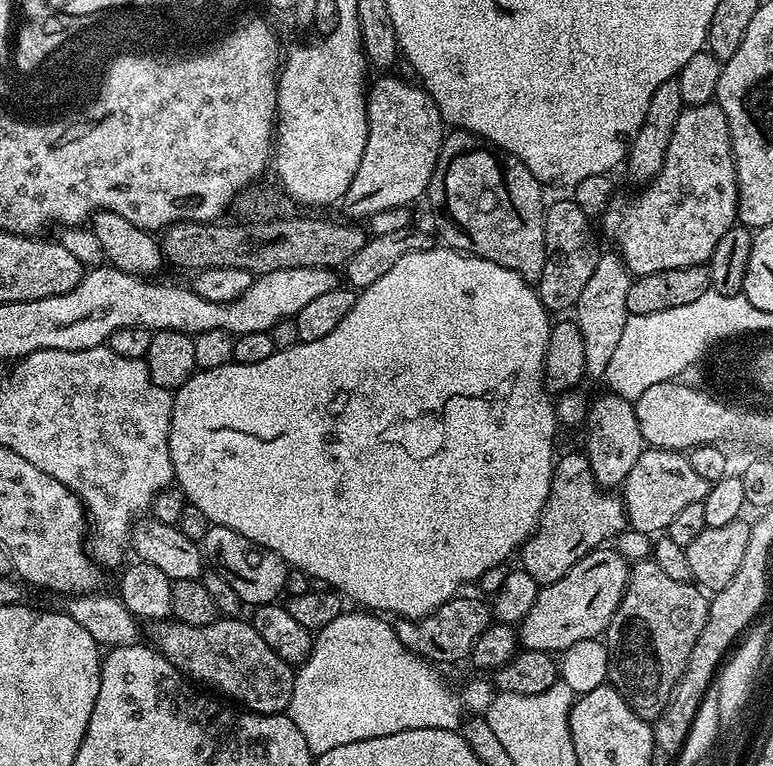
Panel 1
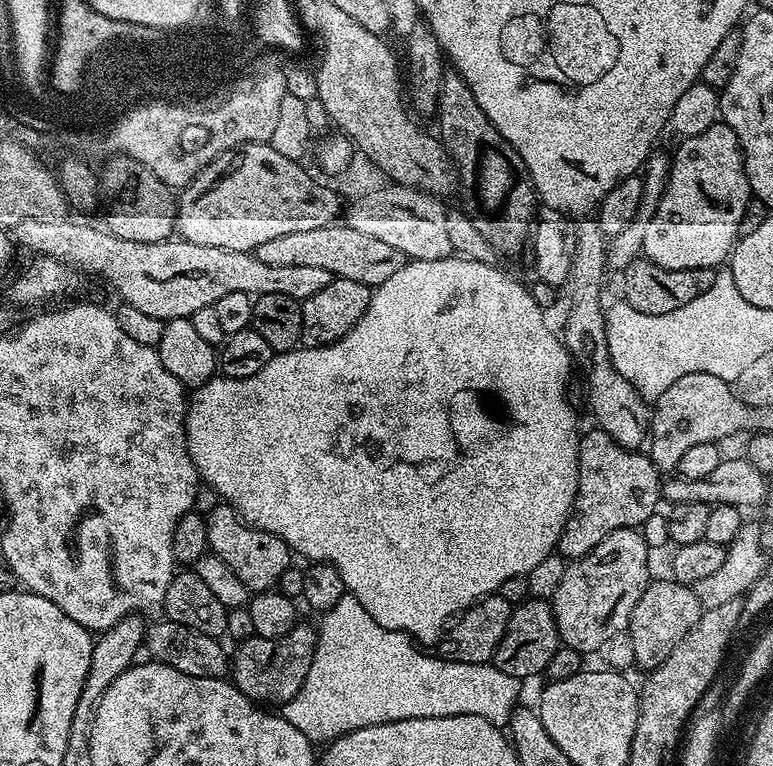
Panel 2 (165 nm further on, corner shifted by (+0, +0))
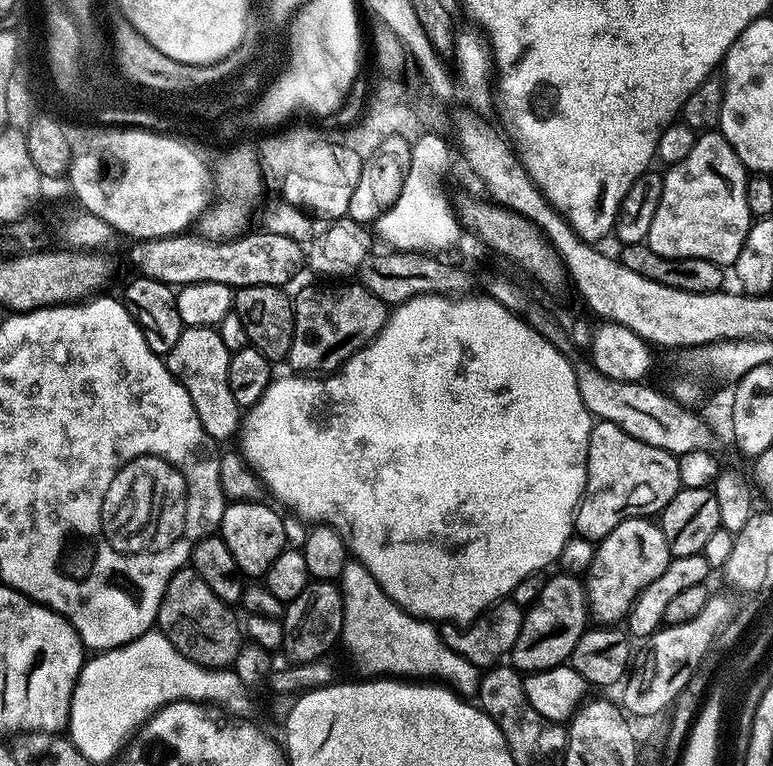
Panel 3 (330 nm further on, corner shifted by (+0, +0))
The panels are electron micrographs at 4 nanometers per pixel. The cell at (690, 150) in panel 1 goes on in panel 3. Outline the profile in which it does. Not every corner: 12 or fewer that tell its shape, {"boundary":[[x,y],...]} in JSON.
{"boundary":[[718,130],[663,173],[646,241],[735,265],[750,173]]}

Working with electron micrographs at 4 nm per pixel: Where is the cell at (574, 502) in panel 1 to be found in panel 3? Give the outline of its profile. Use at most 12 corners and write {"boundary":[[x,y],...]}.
{"boundary":[[596,420],[575,535],[602,541],[680,489],[678,459]]}

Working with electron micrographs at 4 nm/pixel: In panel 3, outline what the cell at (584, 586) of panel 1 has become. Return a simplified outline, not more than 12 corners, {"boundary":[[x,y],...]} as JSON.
{"boundary":[[624,519],[585,577],[591,619],[627,615],[672,557],[659,525]]}

